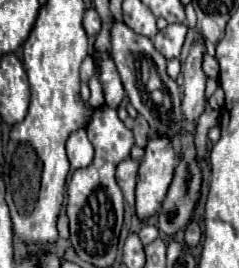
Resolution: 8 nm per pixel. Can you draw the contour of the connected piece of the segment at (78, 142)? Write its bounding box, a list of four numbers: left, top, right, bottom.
[67,130,93,170]

